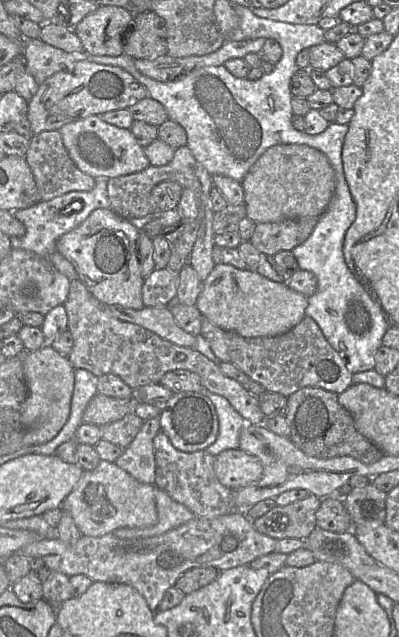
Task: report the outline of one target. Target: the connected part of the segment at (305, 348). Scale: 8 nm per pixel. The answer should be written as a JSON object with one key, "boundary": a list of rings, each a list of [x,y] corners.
{"boundary":[[[305,316],[289,332],[274,337],[245,338],[237,333],[223,330],[208,319],[202,318],[201,335],[208,341],[214,355],[222,362],[235,365],[250,379],[262,385],[266,391],[275,392],[288,397],[305,387],[317,387],[341,394],[352,385],[352,373],[346,368],[344,360],[331,347],[317,323]]]}

